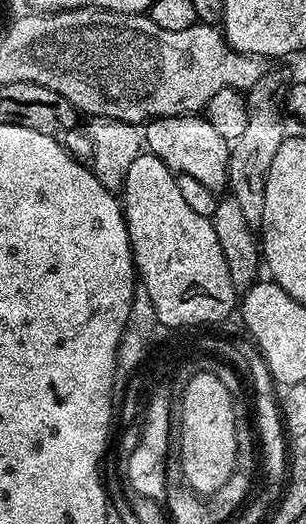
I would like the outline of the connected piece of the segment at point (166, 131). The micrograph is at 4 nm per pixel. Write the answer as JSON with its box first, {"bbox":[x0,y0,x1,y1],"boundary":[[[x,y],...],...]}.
{"bbox":[144,114,230,192],"boundary":[[[177,114],[163,118],[151,118],[144,126],[144,146],[155,154],[175,175],[193,176],[204,188],[213,192],[227,189],[230,142],[208,124],[205,116]]]}

